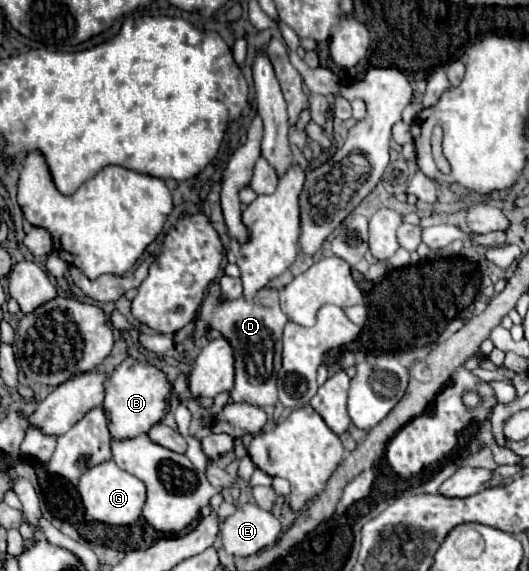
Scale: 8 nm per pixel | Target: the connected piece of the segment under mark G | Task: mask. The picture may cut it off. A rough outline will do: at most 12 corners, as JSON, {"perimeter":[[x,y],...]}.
{"perimeter":[[114,461],[82,473],[88,519],[132,525],[144,483]]}

